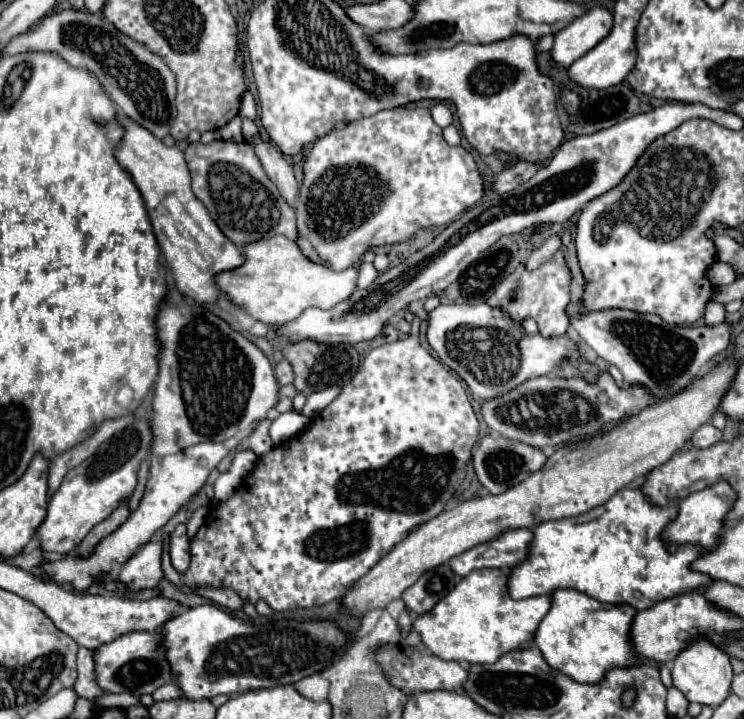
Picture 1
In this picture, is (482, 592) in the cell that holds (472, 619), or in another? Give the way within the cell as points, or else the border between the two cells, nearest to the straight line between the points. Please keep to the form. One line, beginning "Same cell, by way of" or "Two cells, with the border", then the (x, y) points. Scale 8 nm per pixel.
Same cell, by way of (480, 607)

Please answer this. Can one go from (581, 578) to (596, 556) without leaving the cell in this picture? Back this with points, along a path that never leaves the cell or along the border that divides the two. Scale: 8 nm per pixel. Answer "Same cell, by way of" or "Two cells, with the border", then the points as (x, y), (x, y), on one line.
Same cell, by way of (593, 568)

